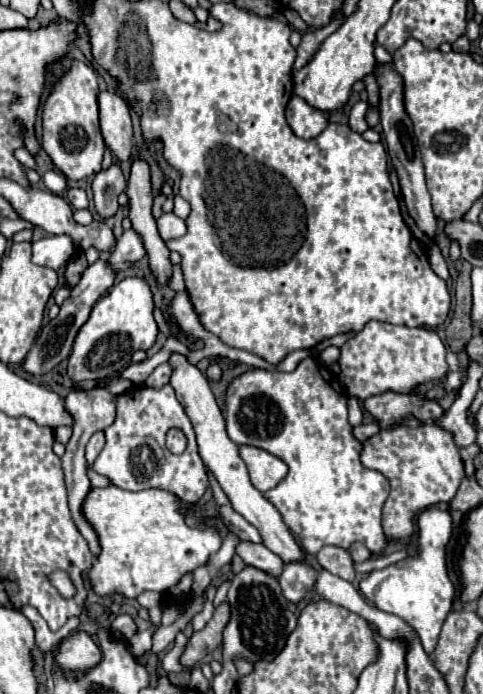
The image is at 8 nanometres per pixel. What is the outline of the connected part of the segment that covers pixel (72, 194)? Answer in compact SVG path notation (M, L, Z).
M69 189L69 203L77 209L87 209L89 207L87 193L83 189Z

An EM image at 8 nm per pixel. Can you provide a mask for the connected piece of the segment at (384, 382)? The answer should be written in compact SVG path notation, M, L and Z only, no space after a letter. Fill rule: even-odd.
M369 321L363 331L355 333L340 349L339 380L350 396L364 401L386 391L411 393L415 387L447 377L447 349L439 335L431 329L411 329L383 321Z

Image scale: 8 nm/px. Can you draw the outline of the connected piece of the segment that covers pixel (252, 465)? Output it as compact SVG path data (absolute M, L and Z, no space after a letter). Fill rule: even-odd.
M241 445L239 453L249 469L253 487L259 489L261 493L273 489L287 475L287 465L279 457L267 453L259 447Z

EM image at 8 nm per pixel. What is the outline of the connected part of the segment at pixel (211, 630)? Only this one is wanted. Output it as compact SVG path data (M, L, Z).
M221 603L219 607L215 607L213 611L213 617L209 619L209 623L201 629L201 631L195 631L185 649L183 649L183 655L181 655L181 665L183 667L193 667L197 665L205 655L209 655L215 647L221 645L221 633L229 621L229 605L227 603Z

